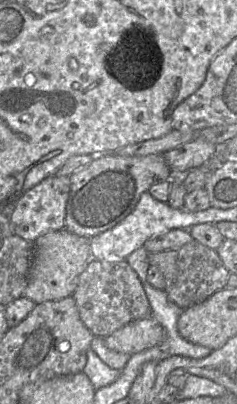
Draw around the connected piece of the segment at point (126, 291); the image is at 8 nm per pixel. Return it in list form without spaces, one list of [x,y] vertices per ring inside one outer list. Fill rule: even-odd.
[[[93,259],[79,276],[71,296],[76,301],[81,320],[94,336],[109,336],[132,321],[152,316],[142,282],[126,260]]]

